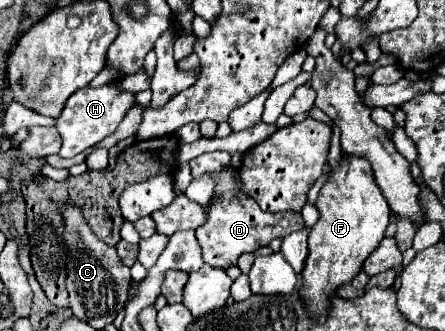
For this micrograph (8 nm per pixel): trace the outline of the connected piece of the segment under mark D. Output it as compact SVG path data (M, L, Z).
M207 152L191 162L191 172L193 178L199 178L203 174L215 174L217 178L217 188L215 194L221 196L221 200L213 202L209 206L209 218L207 222L197 230L197 240L203 250L203 260L211 266L219 268L229 268L237 264L237 258L245 252L255 252L261 246L267 246L273 238L285 238L291 232L301 230L303 218L301 214L295 212L279 212L279 214L267 214L255 204L255 200L243 196L241 192L235 192L235 180L237 180L237 170L231 168L231 156L227 152Z

